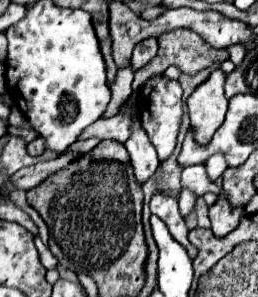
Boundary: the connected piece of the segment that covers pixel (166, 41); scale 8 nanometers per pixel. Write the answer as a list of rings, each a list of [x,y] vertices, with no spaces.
[[[177,28],[177,30],[171,30],[163,36],[157,38],[159,42],[159,52],[155,56],[155,60],[151,60],[151,64],[147,64],[147,68],[141,68],[137,74],[135,74],[135,80],[133,80],[133,90],[137,92],[149,78],[157,76],[157,74],[163,74],[169,66],[177,66],[183,74],[197,74],[199,70],[203,68],[217,68],[221,62],[225,62],[229,58],[229,52],[227,50],[215,50],[213,46],[209,46],[197,32],[193,30],[185,30],[185,28]]]

